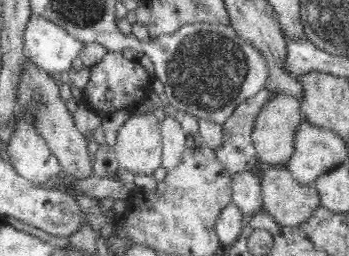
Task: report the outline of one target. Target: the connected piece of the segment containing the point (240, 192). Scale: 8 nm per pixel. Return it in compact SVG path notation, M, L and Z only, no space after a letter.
M249 171L232 175L232 203L246 218L253 213L260 213L260 178Z

